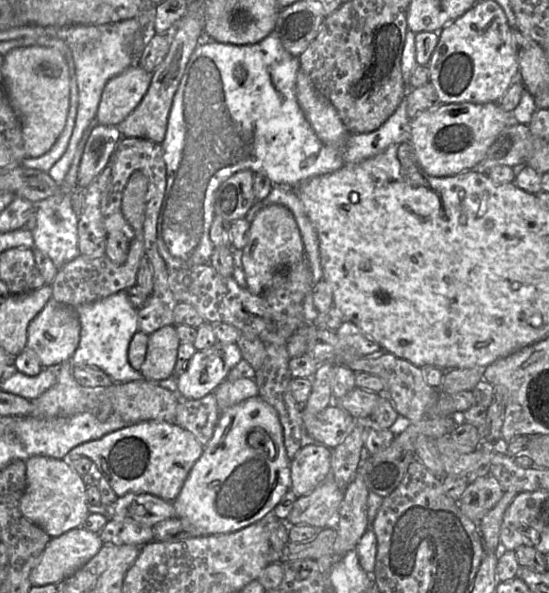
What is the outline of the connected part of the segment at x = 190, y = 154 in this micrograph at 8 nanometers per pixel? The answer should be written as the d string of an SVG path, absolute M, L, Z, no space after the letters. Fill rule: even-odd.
M272 31L260 42L252 45L234 45L219 43L210 39L203 39L192 53L184 74L181 78L170 110L165 139L161 143L163 158L166 165L166 187L161 209L157 221L157 247L161 257L164 259L168 269L187 269L193 266L209 264L214 252L214 245L210 239L210 228L214 219L214 199L219 186L236 172L251 170L255 174L265 174L273 183L287 188L296 188L302 182L320 175L335 172L345 165L355 165L366 159L384 152L390 145L410 140L410 121L407 115L406 97L401 101L394 113L375 131L362 134L349 134L343 150L334 149L320 141L306 119L296 98L296 77L300 69L298 57L289 54L282 46L277 34Z

